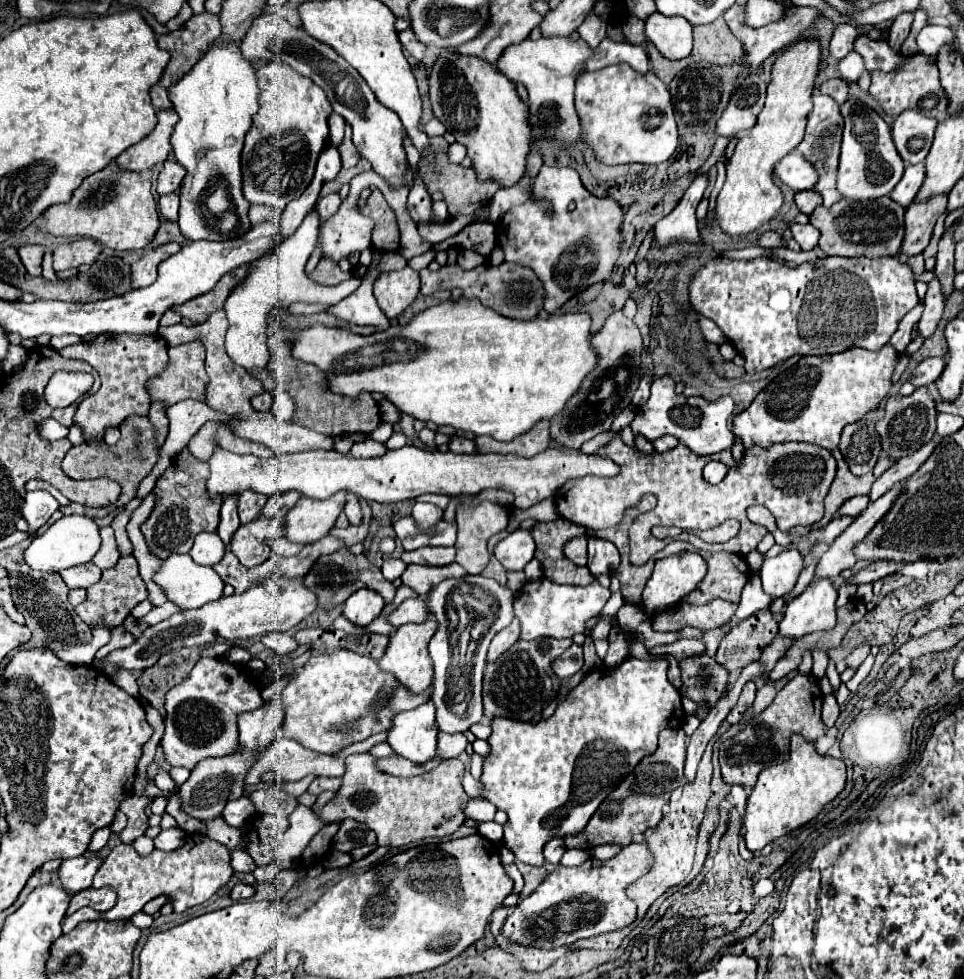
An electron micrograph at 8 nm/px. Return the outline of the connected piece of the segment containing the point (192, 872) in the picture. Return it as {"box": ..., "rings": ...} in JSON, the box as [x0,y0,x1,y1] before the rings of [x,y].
{"box":[62,835,231,933],"rings":[[[187,835],[185,845],[177,851],[165,853],[155,849],[149,857],[139,857],[131,845],[117,845],[105,859],[105,863],[99,867],[97,877],[117,877],[117,903],[113,909],[104,913],[96,912],[90,907],[83,907],[63,920],[62,931],[69,933],[75,927],[75,923],[82,921],[113,921],[113,919],[131,919],[135,913],[143,909],[143,905],[155,897],[165,895],[173,909],[177,913],[183,913],[203,901],[207,901],[211,895],[217,893],[219,887],[223,887],[231,875],[231,857],[229,849],[209,837],[201,835]]]}

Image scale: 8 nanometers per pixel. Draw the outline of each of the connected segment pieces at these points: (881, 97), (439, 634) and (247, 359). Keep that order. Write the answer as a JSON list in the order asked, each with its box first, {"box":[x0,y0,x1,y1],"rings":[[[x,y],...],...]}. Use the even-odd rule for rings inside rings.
[{"box":[869,53,947,117],"rings":[[[923,53],[905,55],[903,59],[905,59],[905,63],[891,73],[871,71],[869,93],[879,101],[883,111],[889,117],[897,117],[903,109],[925,109],[927,103],[941,101],[941,115],[947,113],[947,95],[939,83],[939,73],[937,73],[935,63],[929,61],[929,57]]]},{"box":[389,575,515,733],"rings":[[[481,575],[465,579],[445,579],[427,595],[405,599],[397,611],[389,615],[395,627],[403,623],[423,623],[431,615],[437,619],[437,631],[429,643],[433,659],[433,685],[431,699],[437,707],[437,725],[443,733],[467,731],[473,723],[483,719],[481,681],[487,663],[487,649],[495,633],[505,629],[513,619],[515,593],[501,587],[495,579]],[[485,593],[485,595],[481,595]]]},{"box":[225,209,361,369],"rings":[[[313,209],[299,225],[295,235],[285,239],[271,255],[265,255],[263,259],[251,263],[251,271],[247,271],[243,283],[239,283],[239,287],[235,287],[235,291],[231,291],[231,295],[227,297],[225,309],[231,321],[231,332],[226,333],[225,349],[229,357],[241,367],[245,369],[265,367],[269,363],[267,323],[269,313],[275,307],[287,307],[297,301],[335,305],[361,285],[359,277],[351,277],[339,285],[321,285],[305,275],[305,263],[315,249],[317,231],[319,231],[319,213]]]}]

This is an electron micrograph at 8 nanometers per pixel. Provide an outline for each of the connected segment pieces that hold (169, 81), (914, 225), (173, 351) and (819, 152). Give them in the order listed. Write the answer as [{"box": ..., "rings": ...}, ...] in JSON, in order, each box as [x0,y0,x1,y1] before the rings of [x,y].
[{"box":[151,11,221,109],"rings":[[[203,11],[203,13],[195,15],[195,17],[191,17],[181,29],[169,31],[169,33],[157,37],[157,45],[159,45],[161,49],[167,49],[167,51],[171,53],[171,61],[169,61],[169,65],[165,67],[165,71],[163,71],[163,75],[161,75],[161,79],[159,79],[159,83],[151,87],[151,99],[153,99],[155,109],[167,109],[167,107],[171,107],[171,99],[169,99],[167,89],[169,89],[177,79],[181,79],[181,77],[197,63],[197,59],[201,57],[201,51],[207,49],[207,45],[209,45],[213,39],[217,39],[219,35],[221,35],[219,15],[213,15],[213,13],[209,13],[209,11]]]},{"box":[899,193,947,255],"rings":[[[947,193],[931,195],[925,201],[913,201],[905,213],[905,241],[899,255],[917,255],[929,245],[939,215],[945,213]]]},{"box":[149,341,205,405],"rings":[[[201,341],[169,347],[169,365],[161,377],[149,383],[151,401],[165,401],[175,405],[183,399],[205,401],[205,347]]]},{"box":[797,89,843,207],"rings":[[[819,89],[813,91],[813,111],[807,115],[805,139],[799,143],[797,151],[807,157],[817,169],[819,169],[819,183],[815,187],[817,193],[823,197],[823,207],[831,207],[835,201],[841,199],[841,195],[835,189],[835,175],[837,175],[837,163],[839,163],[839,145],[841,145],[841,131],[843,131],[843,117],[839,111],[839,105],[823,95]]]}]

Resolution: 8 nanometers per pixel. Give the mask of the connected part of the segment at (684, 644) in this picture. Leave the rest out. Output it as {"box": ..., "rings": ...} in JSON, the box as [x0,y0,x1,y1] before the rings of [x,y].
{"box":[649,639,705,659],"rings":[[[679,639],[679,641],[675,641],[673,645],[659,645],[659,647],[653,647],[653,649],[649,649],[653,655],[655,653],[669,653],[669,655],[673,655],[675,659],[685,659],[685,657],[689,657],[689,655],[699,655],[699,653],[703,653],[705,651],[705,645],[701,643],[701,641],[697,641],[697,639]]]}

